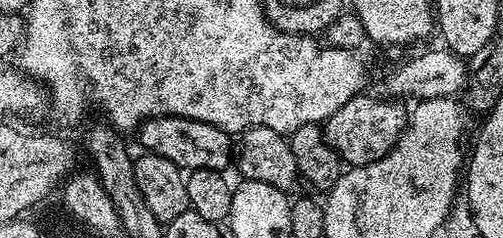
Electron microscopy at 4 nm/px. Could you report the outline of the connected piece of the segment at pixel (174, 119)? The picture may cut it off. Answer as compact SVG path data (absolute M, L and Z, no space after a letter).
M164 114L158 118L148 118L141 123L142 151L164 156L171 160L183 172L190 170L219 170L222 172L230 169L235 158L234 139L223 128L215 128L215 124L203 124L203 120L191 120L183 116Z

